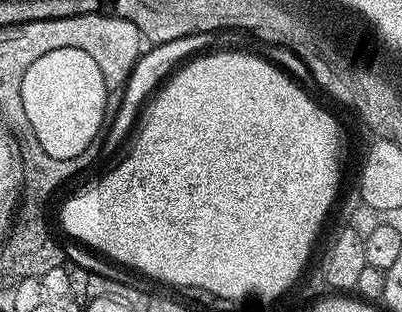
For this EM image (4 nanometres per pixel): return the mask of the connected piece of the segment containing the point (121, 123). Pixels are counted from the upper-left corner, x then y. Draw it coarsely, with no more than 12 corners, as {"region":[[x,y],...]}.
{"region":[[237,30],[151,46],[134,66],[105,150],[135,130],[144,104],[199,53],[243,50]]}

